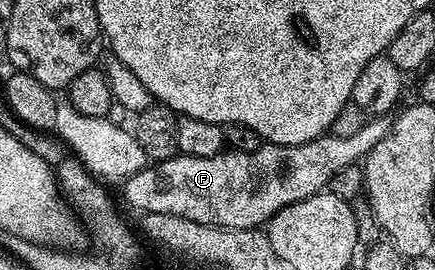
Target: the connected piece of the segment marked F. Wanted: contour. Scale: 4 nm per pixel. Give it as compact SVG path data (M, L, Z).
M376 115L368 118L361 125L360 131L353 137L337 137L330 133L314 136L301 145L286 147L276 143L267 143L258 147L253 153L241 153L230 149L223 150L213 157L193 157L176 153L170 159L152 162L139 171L122 180L123 203L126 206L146 205L150 214L176 214L178 217L197 221L210 227L225 229L259 229L270 221L285 205L293 205L297 201L305 201L318 191L326 191L332 186L331 178L342 173L346 167L355 162L366 160L367 154L391 131L393 122L391 115Z

